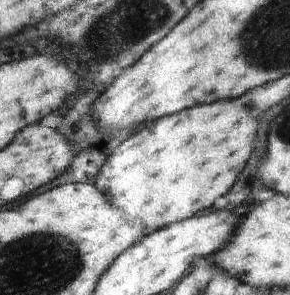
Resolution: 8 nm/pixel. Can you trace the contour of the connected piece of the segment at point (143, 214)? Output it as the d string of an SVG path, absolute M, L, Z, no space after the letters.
M240 100L196 106L160 118L119 142L94 178L95 186L139 225L141 236L192 218L224 196L250 158L256 142L256 116Z

